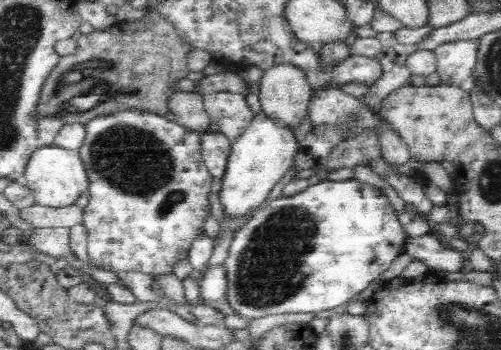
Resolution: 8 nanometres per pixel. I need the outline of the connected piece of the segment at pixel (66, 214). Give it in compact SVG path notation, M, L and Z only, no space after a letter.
M34 204L21 208L19 215L34 228L66 228L84 222L84 209L80 206L66 206L62 208L48 208Z

